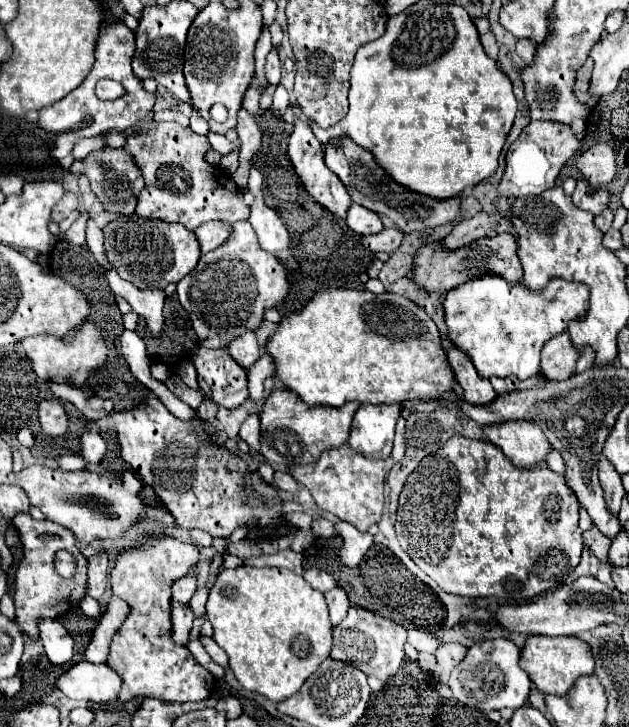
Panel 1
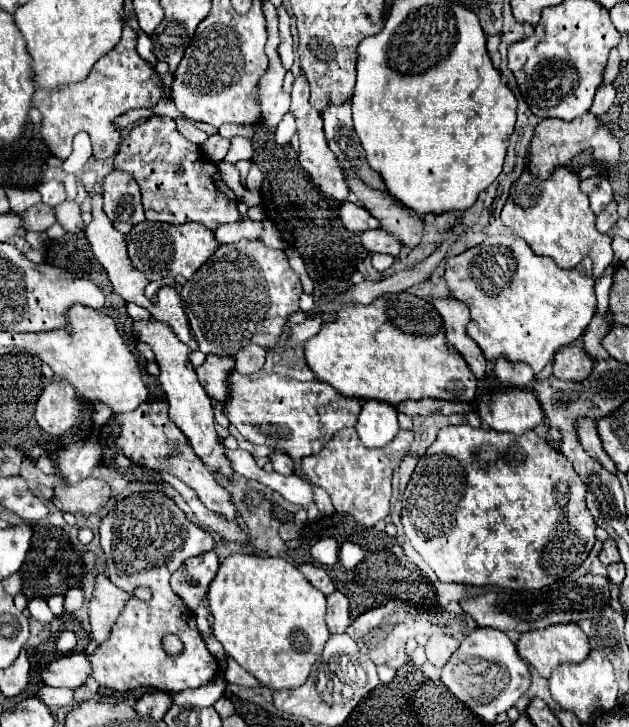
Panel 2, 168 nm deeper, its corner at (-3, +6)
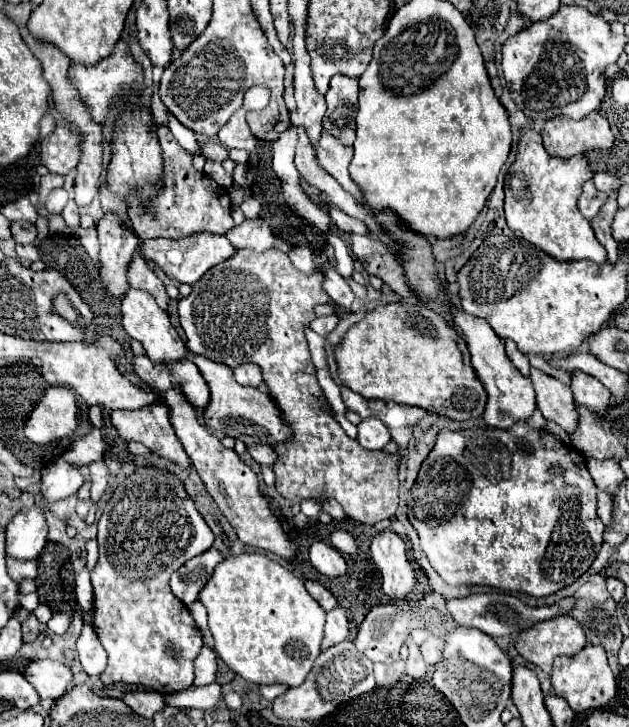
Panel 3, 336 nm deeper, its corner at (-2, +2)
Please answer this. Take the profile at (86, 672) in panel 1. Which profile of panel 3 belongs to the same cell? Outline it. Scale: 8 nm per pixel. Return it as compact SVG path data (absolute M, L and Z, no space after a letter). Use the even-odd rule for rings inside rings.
M43 659L31 661L23 669L23 677L35 687L41 699L57 699L71 687L73 673L65 663Z

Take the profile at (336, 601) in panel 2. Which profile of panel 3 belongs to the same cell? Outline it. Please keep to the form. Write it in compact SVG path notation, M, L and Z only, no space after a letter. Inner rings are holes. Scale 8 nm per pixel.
M341 607L333 609L331 613L327 613L327 625L325 625L325 637L323 637L323 643L321 643L321 649L327 649L327 647L333 647L341 641L345 641L349 635L349 621L347 621L347 615Z

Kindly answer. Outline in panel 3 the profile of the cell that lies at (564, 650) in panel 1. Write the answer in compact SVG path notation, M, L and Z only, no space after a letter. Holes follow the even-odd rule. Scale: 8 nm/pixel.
M557 615L549 621L539 621L531 629L523 629L515 639L515 649L523 659L551 673L553 657L579 653L585 643L587 637L581 625L571 615Z

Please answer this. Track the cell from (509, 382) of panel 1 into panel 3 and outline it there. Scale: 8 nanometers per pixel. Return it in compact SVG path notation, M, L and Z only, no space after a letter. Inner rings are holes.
M507 339L507 341L505 341L505 351L507 351L507 357L515 363L515 367L517 367L517 369L527 377L527 375L529 375L529 369L531 369L527 355L525 355L525 353L521 353L521 351L517 349L517 345L515 345L511 339Z

